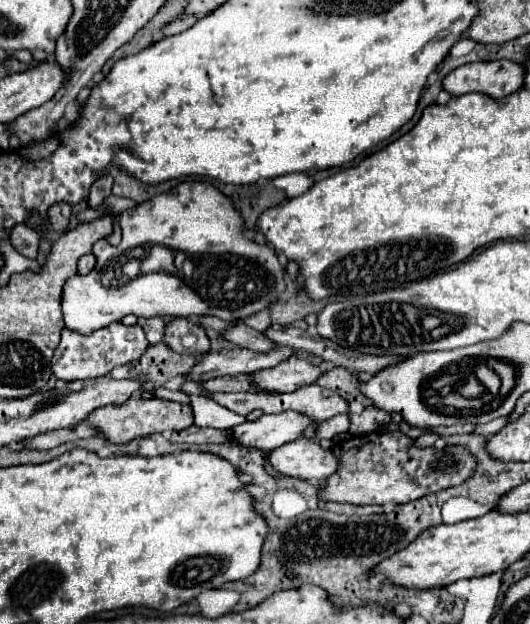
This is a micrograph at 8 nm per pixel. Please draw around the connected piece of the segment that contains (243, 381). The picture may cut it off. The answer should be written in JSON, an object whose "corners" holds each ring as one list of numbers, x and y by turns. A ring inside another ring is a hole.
{"corners":[[244,374,214,378,208,382,202,382,202,390,204,390,206,398,212,398,212,394,216,394,216,392,244,392,250,388,252,388,250,376,244,376]]}

